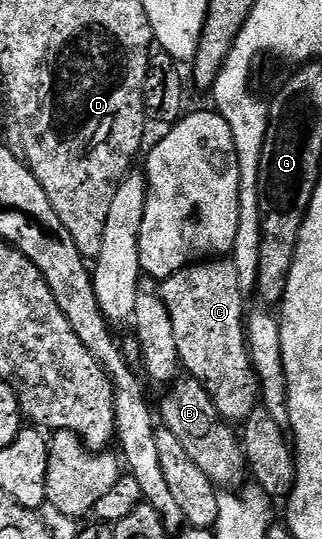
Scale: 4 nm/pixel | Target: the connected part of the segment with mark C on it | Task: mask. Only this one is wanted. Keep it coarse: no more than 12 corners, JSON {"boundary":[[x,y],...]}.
{"boundary":[[235,261],[158,289],[183,369],[243,424],[260,386]]}

